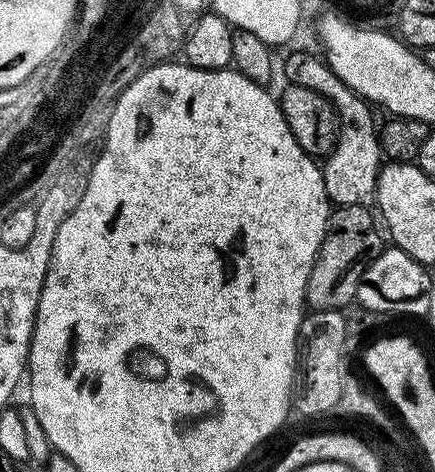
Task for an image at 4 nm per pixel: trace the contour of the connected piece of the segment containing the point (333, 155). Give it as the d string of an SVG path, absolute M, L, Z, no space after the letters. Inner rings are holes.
M294 52L286 60L286 80L296 86L308 86L316 94L324 94L338 115L336 146L321 165L326 196L334 206L370 206L375 203L378 172L384 165L382 145L378 143L379 125L374 125L371 105L348 87L321 55Z

